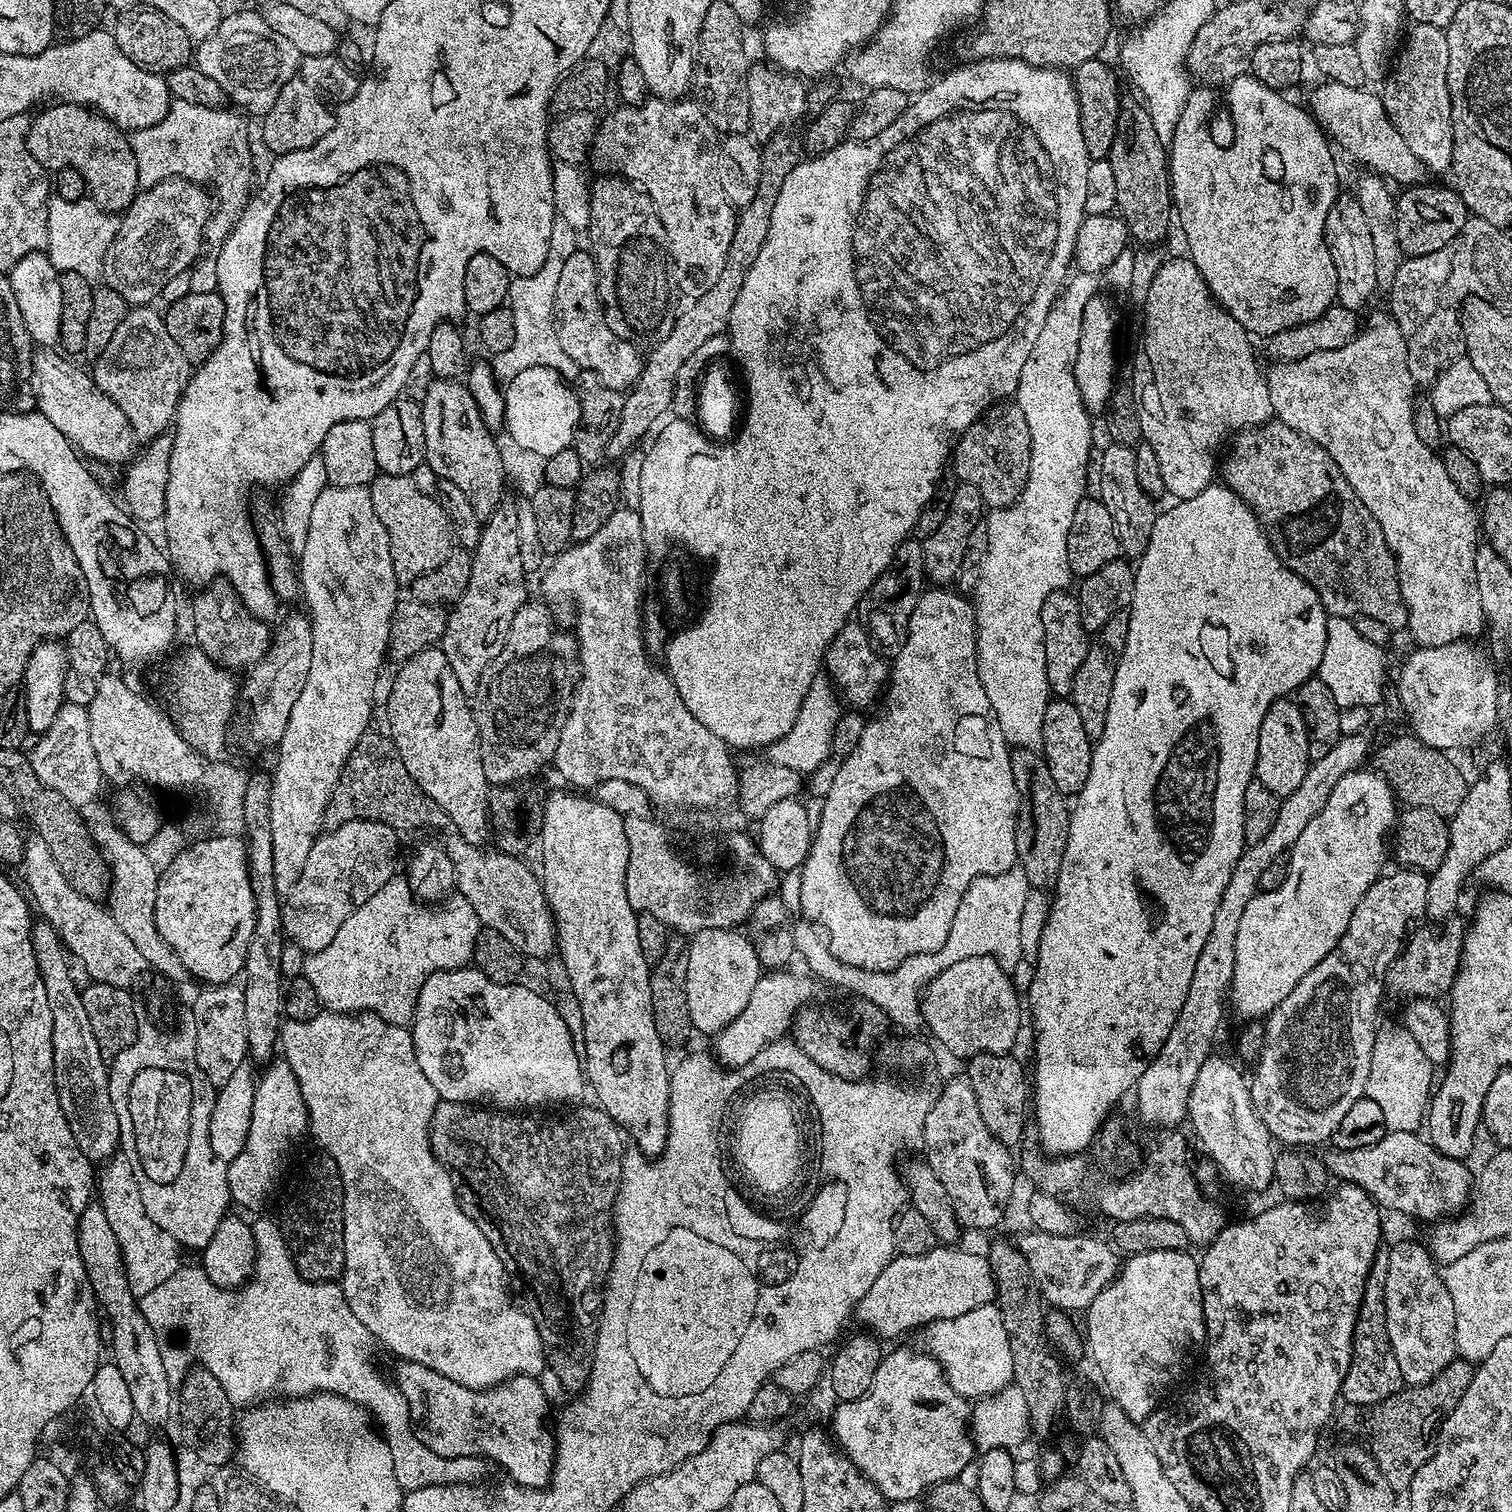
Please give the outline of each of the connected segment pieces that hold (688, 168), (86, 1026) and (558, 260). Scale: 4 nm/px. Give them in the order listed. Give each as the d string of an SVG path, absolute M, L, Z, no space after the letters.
M648 98L639 105L625 104L617 107L605 120L603 117L599 121L590 149L591 167L624 169L628 176L640 180L652 192L653 199L657 200L660 212L663 213L664 222L668 225L668 231L671 232L676 262L679 264L680 284L687 292L699 296L711 279L722 274L722 266L726 266L726 250L730 250L730 238L734 238L738 215L737 209L732 207L732 203L721 192L720 180L716 177L716 164L720 161L718 133L692 98Z
M43 918L37 919L32 926L32 945L34 958L38 962L38 974L42 978L42 986L46 986L46 1002L50 1002L50 1018L52 1019L52 1049L54 1050L54 1082L58 1090L58 1098L62 1106L62 1114L66 1114L66 1122L74 1134L74 1142L93 1162L104 1162L120 1148L120 1127L118 1114L114 1114L114 1102L110 1102L110 1086L108 1085L108 1069L106 1057L98 1050L98 1042L94 1038L94 1030L90 1030L90 1018L86 1015L86 1006L82 1006L81 985L76 985L72 972L68 969L69 953L60 936Z
M557 218L550 230L550 250L546 254L546 262L536 272L517 275L509 279L507 303L514 314L514 342L510 350L495 353L491 361L497 381L510 381L522 370L530 366L546 366L556 370L568 382L575 381L578 371L576 363L562 350L562 342L556 337L556 291L558 278L562 275L562 266L566 266L566 258L578 250L576 244L577 229L571 228L565 220Z

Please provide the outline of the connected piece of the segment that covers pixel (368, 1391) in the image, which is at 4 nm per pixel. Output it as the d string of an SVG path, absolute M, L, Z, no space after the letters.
M252 1220L250 1225L253 1232L253 1241L256 1243L256 1260L251 1279L243 1287L238 1287L235 1290L220 1288L210 1280L204 1272L203 1267L187 1268L187 1266L181 1266L176 1273L171 1274L170 1278L166 1279L166 1282L162 1283L162 1286L155 1287L150 1294L146 1294L138 1300L146 1322L150 1322L150 1330L154 1330L154 1338L158 1338L158 1350L162 1354L162 1366L166 1366L166 1374L169 1380L173 1382L183 1381L193 1365L197 1364L210 1374L214 1374L214 1378L218 1378L222 1390L226 1390L226 1394L233 1406L240 1406L240 1404L244 1404L243 1406L256 1406L261 1402L271 1401L273 1398L295 1398L297 1396L311 1396L317 1392L332 1392L335 1396L344 1396L366 1409L369 1416L378 1425L380 1435L384 1437L385 1442L390 1446L390 1458L394 1458L394 1475L398 1477L398 1486L405 1493L413 1492L419 1488L434 1486L435 1484L471 1484L483 1481L485 1479L483 1476L486 1464L481 1457L463 1456L457 1460L447 1460L438 1454L434 1454L434 1450L427 1448L418 1439L416 1429L412 1426L410 1406L406 1402L406 1398L402 1398L402 1390L399 1386L389 1379L389 1377L387 1380L380 1373L379 1366L372 1361L372 1347L374 1347L372 1335L370 1334L370 1330L366 1330L366 1326L362 1326L362 1322L358 1322L358 1318L354 1318L354 1310L350 1310L350 1306L346 1302L343 1287L336 1282L315 1284L312 1280L303 1280L294 1266L288 1244L284 1241L283 1227L277 1221L275 1224L272 1220Z

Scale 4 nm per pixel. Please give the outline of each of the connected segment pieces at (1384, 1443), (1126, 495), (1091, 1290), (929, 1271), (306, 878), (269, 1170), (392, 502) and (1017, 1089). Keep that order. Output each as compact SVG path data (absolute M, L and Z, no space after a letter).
M1454 1359L1428 1384L1405 1387L1390 1398L1383 1400L1381 1404L1374 1404L1371 1407L1345 1407L1345 1412L1339 1413L1339 1416L1341 1415L1340 1424L1352 1435L1349 1437L1355 1438L1367 1448L1369 1454L1374 1458L1374 1462L1378 1462L1378 1470L1382 1470L1386 1482L1390 1482L1394 1491L1398 1494L1407 1493L1414 1474L1418 1474L1418 1470L1422 1470L1422 1466L1432 1456L1430 1445L1439 1433L1441 1424L1452 1413L1454 1406L1458 1406L1458 1402L1462 1402L1462 1394L1466 1394L1466 1386L1470 1386L1475 1373L1473 1361Z
M1112 442L1109 445L1109 448L1098 456L1102 466L1098 499L1104 503L1106 510L1110 510L1110 518L1114 518L1121 553L1128 558L1138 558L1150 542L1158 508L1152 505L1155 504L1153 497L1147 496L1142 486L1138 486L1138 474L1134 471L1135 451L1126 444Z
M1029 1230L1018 1240L1018 1250L1030 1266L1030 1274L1040 1289L1041 1297L1053 1309L1065 1310L1070 1314L1079 1308L1080 1311L1087 1310L1122 1267L1121 1257L1111 1243L1103 1244L1092 1236L1076 1235L1054 1236L1050 1232Z
M937 1246L926 1254L917 1256L893 1255L892 1260L874 1278L874 1286L856 1303L854 1320L865 1324L867 1331L881 1341L892 1340L911 1328L923 1329L934 1320L953 1320L983 1304L991 1304L996 1298L996 1283L988 1265L987 1255L963 1252L960 1246Z
M377 820L346 822L317 836L314 846L310 846L310 858L306 858L306 866L302 866L302 878L294 882L294 890L286 893L286 907L282 912L285 937L305 954L326 950L326 946L334 942L334 934L338 934L342 922L346 922L346 918L350 918L350 914L354 914L354 910L358 910L362 902L369 900L386 881L397 875L399 839L401 840L401 837L396 829Z
M283 1058L273 1059L259 1073L256 1081L253 1118L250 1121L246 1146L243 1147L242 1154L227 1163L233 1205L241 1204L244 1208L262 1207L267 1202L268 1195L276 1188L284 1155L308 1131L308 1111L302 1098L302 1090L298 1090L298 1078L294 1078L294 1070L290 1070Z
M378 474L372 479L368 493L374 502L374 514L378 522L386 526L386 538L390 538L390 558L394 562L397 585L411 586L419 576L434 570L434 566L442 566L442 562L446 562L446 558L454 550L454 537L450 518L446 518L446 510L442 510L442 506L433 493L418 490L411 476L385 476L383 474Z
M978 1054L967 1061L966 1075L978 1098L978 1110L986 1130L998 1138L1005 1148L1015 1149L1015 1144L1024 1136L1024 1107L1030 1104L1030 1080L1026 1068L1012 1054Z

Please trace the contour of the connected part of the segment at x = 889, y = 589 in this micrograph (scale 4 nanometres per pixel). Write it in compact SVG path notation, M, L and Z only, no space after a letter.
M906 539L900 543L898 550L894 550L892 567L868 587L866 594L860 600L858 622L866 630L870 638L870 646L874 646L878 655L894 658L900 653L906 642L910 614L925 588L924 545L919 539Z

